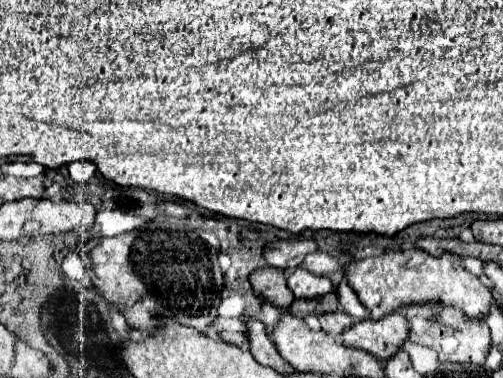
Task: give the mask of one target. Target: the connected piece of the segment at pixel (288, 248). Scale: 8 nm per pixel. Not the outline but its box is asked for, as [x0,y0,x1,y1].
[264,239,318,271]

